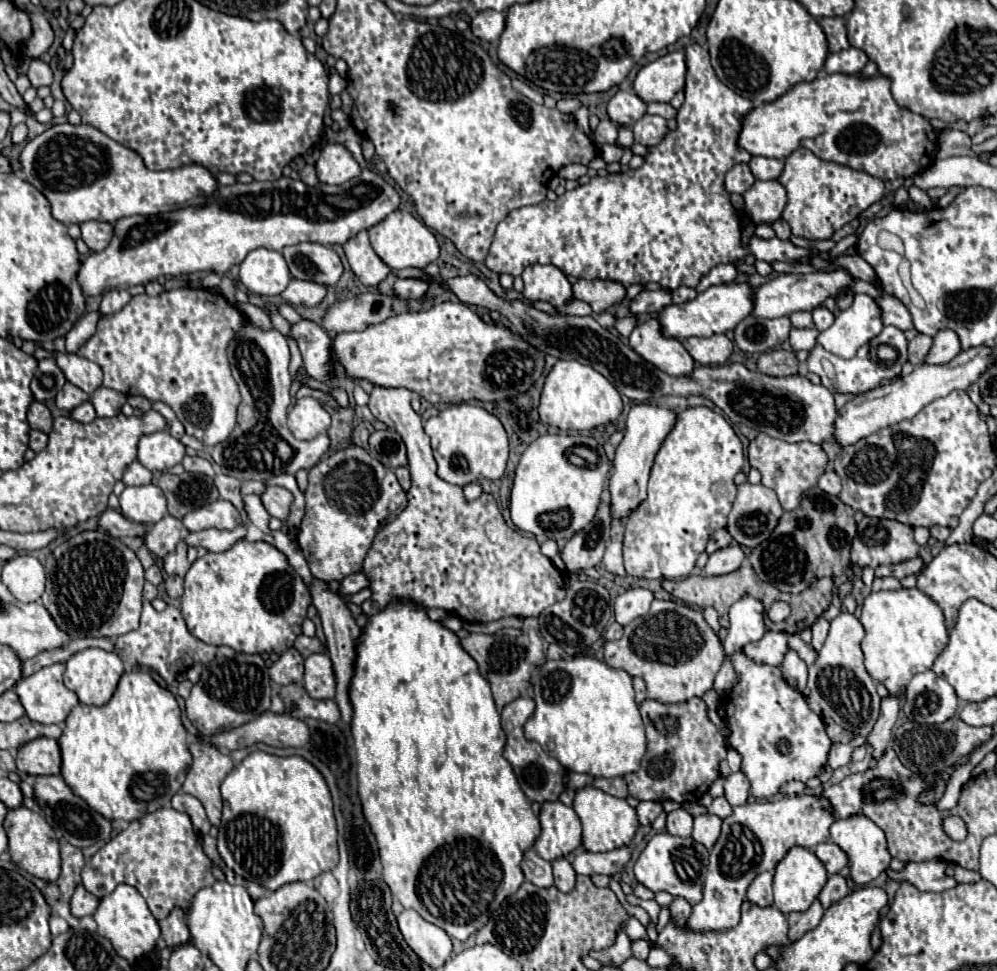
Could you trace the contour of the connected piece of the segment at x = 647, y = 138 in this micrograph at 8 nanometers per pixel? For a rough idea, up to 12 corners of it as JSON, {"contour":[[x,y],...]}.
{"contour":[[643,115],[633,125],[635,143],[653,147],[669,133],[659,115]]}

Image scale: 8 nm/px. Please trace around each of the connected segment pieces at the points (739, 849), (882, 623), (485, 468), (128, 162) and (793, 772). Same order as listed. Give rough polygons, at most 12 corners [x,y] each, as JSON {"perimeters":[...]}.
{"perimeters":[[[817,795],[733,807],[693,931],[739,923],[745,889],[793,847],[829,841]],[[917,587],[871,593],[865,667],[903,693],[947,645],[943,611]],[[449,405],[425,421],[441,479],[499,479],[507,433],[487,409]],[[91,125],[27,141],[25,179],[65,225],[175,211],[217,187],[149,171]],[[741,651],[719,707],[751,795],[817,777],[823,719]]]}

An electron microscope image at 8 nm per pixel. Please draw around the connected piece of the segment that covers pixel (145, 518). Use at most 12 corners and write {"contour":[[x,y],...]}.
{"contour":[[153,483],[125,487],[121,513],[153,525],[167,513],[165,495]]}

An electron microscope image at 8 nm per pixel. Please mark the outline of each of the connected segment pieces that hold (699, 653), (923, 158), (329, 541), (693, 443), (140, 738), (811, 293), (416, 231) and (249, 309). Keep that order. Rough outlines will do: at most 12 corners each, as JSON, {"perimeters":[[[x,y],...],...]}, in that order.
{"perimeters":[[[653,601],[605,663],[647,697],[703,697],[725,661],[703,613]],[[835,73],[753,107],[737,145],[883,181],[933,165],[937,133],[887,77]],[[357,445],[309,469],[297,543],[313,577],[359,573],[403,511],[393,469]],[[687,407],[625,523],[631,577],[687,577],[727,527],[743,445]],[[145,671],[77,705],[65,783],[109,821],[169,807],[191,765]],[[847,269],[777,275],[753,289],[753,317],[813,311],[841,287]],[[409,211],[373,225],[369,241],[391,269],[439,257],[429,227]],[[239,303],[257,327],[273,327],[261,309]]]}

